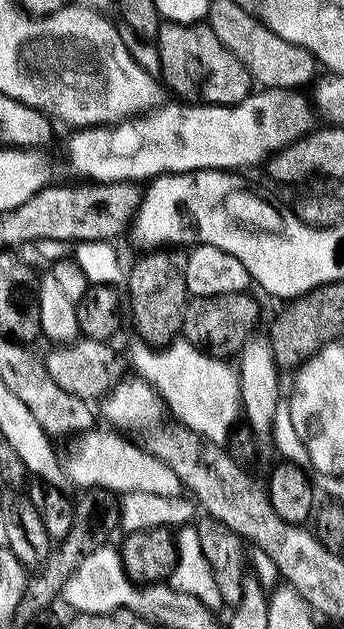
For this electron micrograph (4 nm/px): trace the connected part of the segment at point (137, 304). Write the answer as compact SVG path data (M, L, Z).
M148 250L129 267L126 272L126 285L128 284L128 300L126 296L126 308L132 311L132 324L141 341L153 346L163 346L172 343L181 335L180 323L184 313L184 305L188 303L188 287L186 286L187 255L180 250Z

